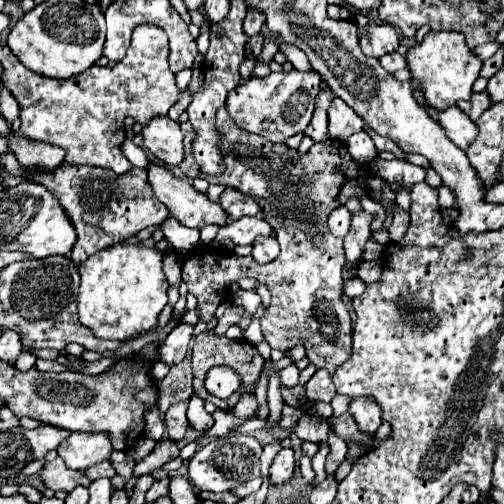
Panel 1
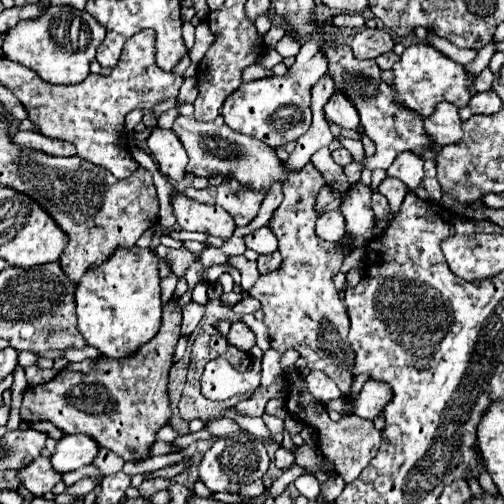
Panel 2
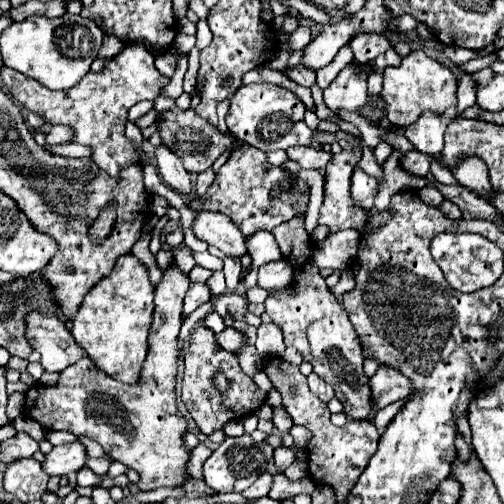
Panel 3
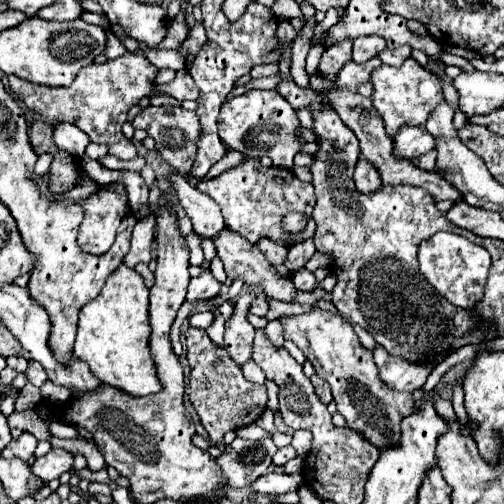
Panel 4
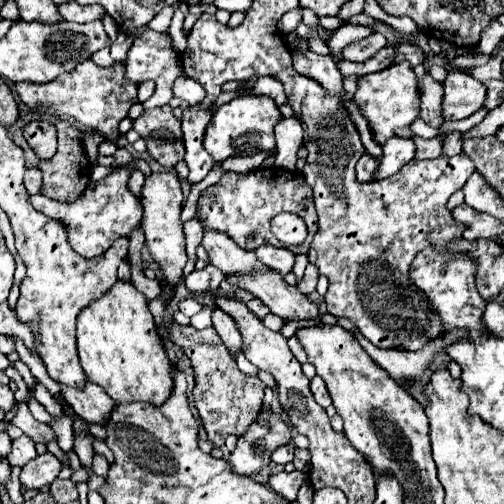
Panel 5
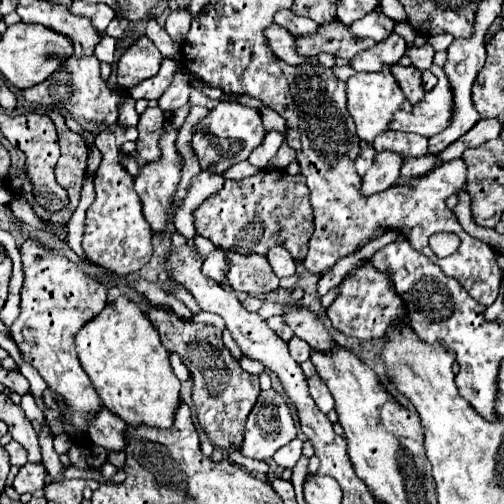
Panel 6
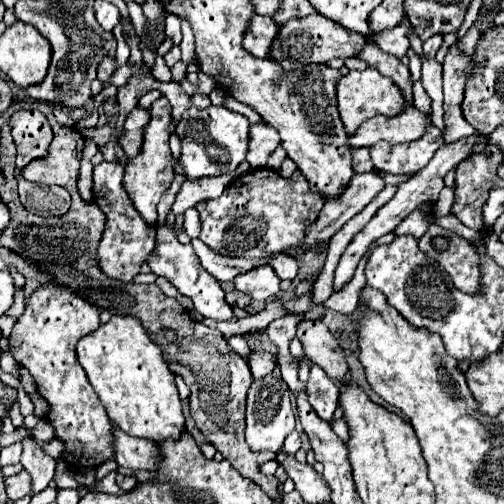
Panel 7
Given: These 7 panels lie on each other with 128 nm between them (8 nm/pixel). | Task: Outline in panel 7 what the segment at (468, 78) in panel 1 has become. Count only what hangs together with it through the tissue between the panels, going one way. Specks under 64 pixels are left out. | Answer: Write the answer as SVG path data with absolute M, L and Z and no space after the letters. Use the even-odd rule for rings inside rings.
M366 68L362 72L350 70L346 76L342 76L340 82L336 84L336 100L338 100L338 112L342 118L344 130L350 134L356 132L356 128L364 120L378 116L378 114L396 116L404 106L400 88L396 88L396 84L392 80L388 80L386 76L382 76L376 68Z

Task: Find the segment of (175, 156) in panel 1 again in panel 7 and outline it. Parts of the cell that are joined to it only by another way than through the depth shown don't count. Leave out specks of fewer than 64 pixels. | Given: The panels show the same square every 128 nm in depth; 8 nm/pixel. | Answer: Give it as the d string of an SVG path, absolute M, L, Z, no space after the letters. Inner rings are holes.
M260 266L250 272L244 272L234 278L236 290L252 296L254 300L268 300L278 294L280 278L272 270L272 266Z

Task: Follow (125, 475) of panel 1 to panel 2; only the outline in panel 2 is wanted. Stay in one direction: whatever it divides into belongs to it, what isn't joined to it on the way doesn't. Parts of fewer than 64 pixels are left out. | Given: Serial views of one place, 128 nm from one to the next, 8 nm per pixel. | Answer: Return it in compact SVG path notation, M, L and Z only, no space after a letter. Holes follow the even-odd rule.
M100 448L98 456L96 456L96 460L94 460L94 466L96 466L104 476L108 476L122 471L124 460L122 460L120 456L116 456L114 452L108 452L106 448Z

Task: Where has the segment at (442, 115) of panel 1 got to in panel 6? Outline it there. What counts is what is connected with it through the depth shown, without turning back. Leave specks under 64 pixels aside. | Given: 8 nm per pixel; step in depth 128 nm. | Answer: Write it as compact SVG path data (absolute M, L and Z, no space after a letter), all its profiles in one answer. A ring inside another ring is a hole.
M380 152L374 158L374 164L370 170L362 176L362 192L364 196L372 196L376 192L382 192L394 184L394 180L400 174L402 160L394 152Z

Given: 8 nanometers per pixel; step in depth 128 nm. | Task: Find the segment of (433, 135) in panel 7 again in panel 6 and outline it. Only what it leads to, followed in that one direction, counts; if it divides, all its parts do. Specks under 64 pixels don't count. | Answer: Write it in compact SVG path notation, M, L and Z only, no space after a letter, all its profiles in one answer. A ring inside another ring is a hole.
M389 130L376 136L376 142L372 146L376 148L376 152L382 152L382 150L396 152L404 160L420 158L428 154L428 138L412 133Z

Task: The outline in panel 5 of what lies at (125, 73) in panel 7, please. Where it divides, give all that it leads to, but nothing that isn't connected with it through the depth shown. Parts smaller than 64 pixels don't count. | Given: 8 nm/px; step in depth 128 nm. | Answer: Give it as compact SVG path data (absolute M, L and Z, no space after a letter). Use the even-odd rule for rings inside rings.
M146 30L144 34L136 36L132 48L128 50L128 58L126 58L124 66L126 66L126 80L136 82L136 84L142 80L154 80L156 82L154 94L143 103L146 110L168 104L170 98L174 96L172 90L174 80L182 74L180 56L172 48L172 38L168 34L154 32L154 30Z

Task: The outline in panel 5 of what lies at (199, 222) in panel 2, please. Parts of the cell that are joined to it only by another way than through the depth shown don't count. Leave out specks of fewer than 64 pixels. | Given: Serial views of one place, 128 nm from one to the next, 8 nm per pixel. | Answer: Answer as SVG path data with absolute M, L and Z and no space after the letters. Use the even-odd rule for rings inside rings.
M274 270L256 272L252 276L226 276L226 280L238 288L252 292L270 308L272 314L280 316L286 322L318 318L318 306L310 302L296 286L288 286L284 278Z

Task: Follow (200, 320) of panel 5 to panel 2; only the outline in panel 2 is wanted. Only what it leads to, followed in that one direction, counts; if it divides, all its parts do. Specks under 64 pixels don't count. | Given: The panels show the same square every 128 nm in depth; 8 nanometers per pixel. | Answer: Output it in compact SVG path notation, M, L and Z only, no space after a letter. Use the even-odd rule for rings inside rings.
M232 322L232 328L226 334L226 340L230 346L234 346L242 352L250 352L250 348L256 344L254 332L244 322Z

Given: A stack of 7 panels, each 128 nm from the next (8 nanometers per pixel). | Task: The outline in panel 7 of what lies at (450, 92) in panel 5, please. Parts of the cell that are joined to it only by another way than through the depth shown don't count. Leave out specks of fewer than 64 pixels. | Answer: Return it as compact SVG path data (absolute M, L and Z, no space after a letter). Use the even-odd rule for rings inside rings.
M414 106L404 110L402 114L394 118L386 116L374 116L372 120L366 120L360 124L360 128L348 136L348 148L370 148L378 140L386 140L388 144L402 144L402 142L412 142L418 140L424 130L430 126L430 116L422 114Z

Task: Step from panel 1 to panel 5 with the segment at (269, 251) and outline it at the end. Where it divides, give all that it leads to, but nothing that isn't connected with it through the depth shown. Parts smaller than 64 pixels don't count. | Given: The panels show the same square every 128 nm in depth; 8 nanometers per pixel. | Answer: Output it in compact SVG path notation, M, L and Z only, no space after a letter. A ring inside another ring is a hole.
M214 308L212 312L212 326L216 328L218 336L222 338L222 342L226 344L226 348L234 354L234 352L240 352L240 346L242 346L242 338L238 334L238 328L234 324L234 320L230 320L226 316L226 312L222 312L220 308Z

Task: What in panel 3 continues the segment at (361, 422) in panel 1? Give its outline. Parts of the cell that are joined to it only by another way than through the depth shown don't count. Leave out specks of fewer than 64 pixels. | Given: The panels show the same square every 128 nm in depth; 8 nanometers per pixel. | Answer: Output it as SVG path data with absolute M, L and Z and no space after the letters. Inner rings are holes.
M378 368L370 378L370 386L378 408L384 408L410 394L410 380L404 374L396 372L396 368Z

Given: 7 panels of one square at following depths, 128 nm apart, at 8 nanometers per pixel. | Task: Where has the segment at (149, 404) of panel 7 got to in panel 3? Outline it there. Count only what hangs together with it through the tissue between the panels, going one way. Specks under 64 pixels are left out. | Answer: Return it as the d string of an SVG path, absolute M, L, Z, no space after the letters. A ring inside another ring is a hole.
M124 254L118 258L110 276L102 278L84 298L72 322L72 338L86 350L98 370L124 384L136 384L148 348L148 330L154 310L152 300L154 286L148 280L146 266L132 254Z

